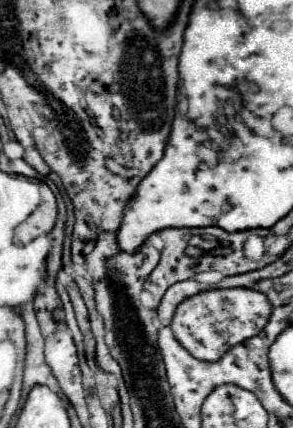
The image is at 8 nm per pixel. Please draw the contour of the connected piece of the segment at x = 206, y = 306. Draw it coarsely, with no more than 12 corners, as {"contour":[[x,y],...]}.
{"contour":[[255,289],[185,299],[171,329],[213,363],[267,325],[273,305]]}

